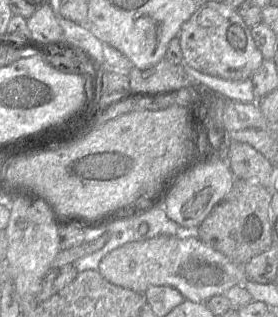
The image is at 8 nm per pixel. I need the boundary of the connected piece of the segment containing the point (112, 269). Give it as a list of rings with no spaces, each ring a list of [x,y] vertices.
[[[193,233],[126,243],[108,253],[99,263],[99,273],[110,283],[142,293],[150,286],[163,285],[177,289],[185,299],[206,301],[246,280],[244,265],[231,261],[221,252],[203,243]]]

